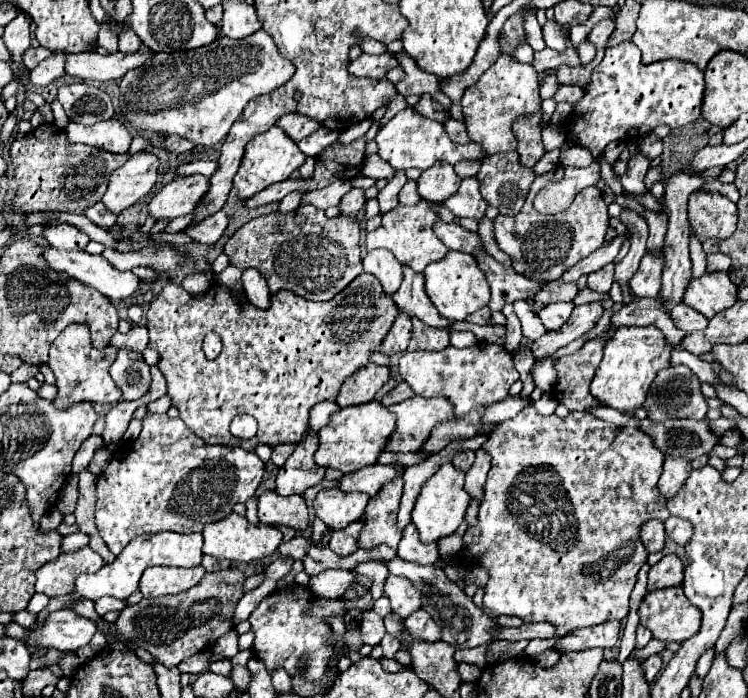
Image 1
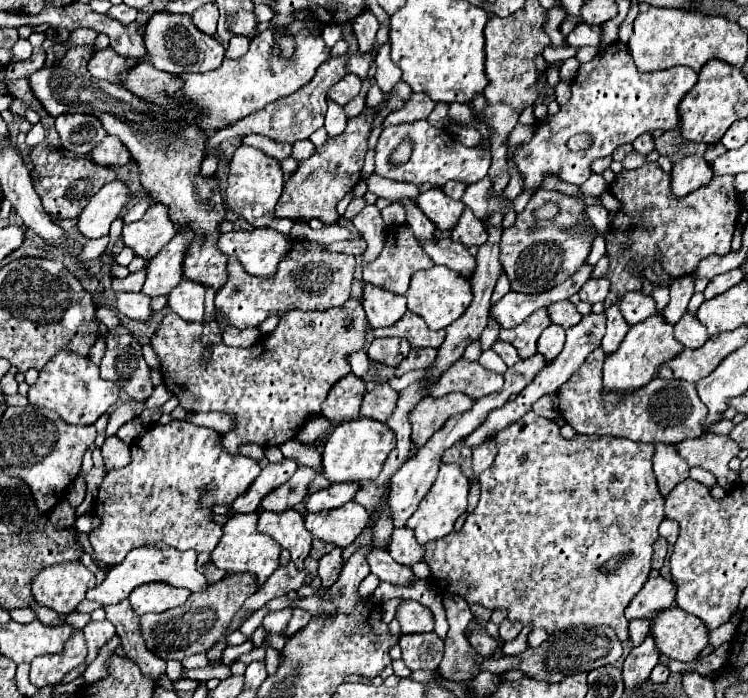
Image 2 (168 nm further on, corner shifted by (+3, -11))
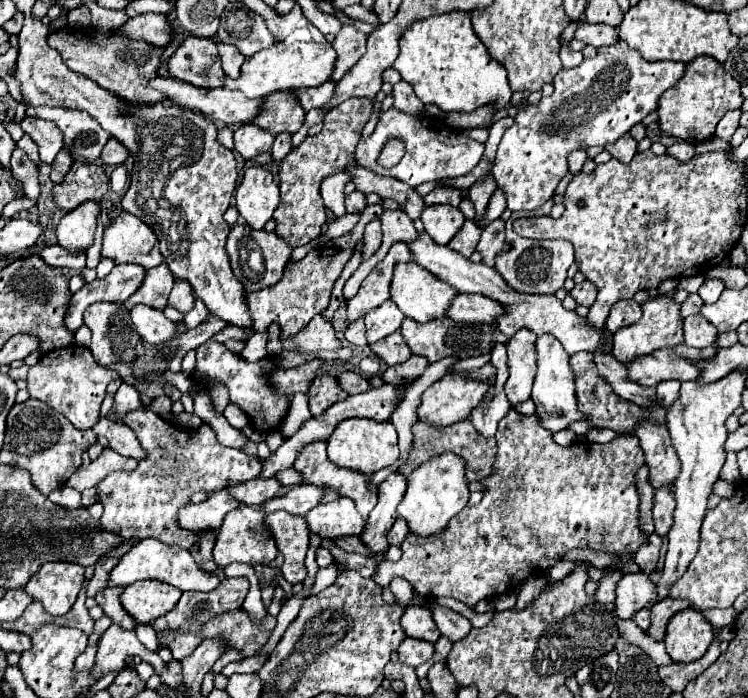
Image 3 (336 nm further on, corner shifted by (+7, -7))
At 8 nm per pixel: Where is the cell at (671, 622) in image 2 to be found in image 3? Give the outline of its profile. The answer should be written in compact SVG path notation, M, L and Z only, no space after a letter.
M687 609L675 615L667 625L665 645L667 653L675 663L691 663L701 659L711 641L713 641L713 627L697 609Z

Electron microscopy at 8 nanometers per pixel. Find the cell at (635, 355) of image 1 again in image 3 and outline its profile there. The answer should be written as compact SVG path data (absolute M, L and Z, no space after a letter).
M671 295L665 297L649 297L641 303L641 319L633 325L627 325L619 329L613 335L613 357L619 359L623 365L627 365L631 359L651 353L655 349L663 347L675 347L683 341L683 317L681 317L681 305L673 301Z

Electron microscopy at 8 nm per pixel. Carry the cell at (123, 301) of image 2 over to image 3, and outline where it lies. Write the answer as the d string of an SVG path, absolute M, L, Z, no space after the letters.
M139 305L133 307L129 315L137 327L139 337L151 345L165 343L177 335L177 323L169 321L161 311Z

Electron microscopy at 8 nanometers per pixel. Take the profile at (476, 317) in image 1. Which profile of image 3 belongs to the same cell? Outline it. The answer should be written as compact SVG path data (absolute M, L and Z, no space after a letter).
M447 317L433 319L431 323L415 323L415 319L403 319L403 325L401 325L401 333L411 353L425 357L429 363L435 363L443 357L453 357L453 355L457 359L485 355L495 345L493 331L495 331L495 323L455 323L453 319L447 319Z

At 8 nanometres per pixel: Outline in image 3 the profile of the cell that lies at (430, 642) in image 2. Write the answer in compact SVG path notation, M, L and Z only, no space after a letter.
M407 637L399 647L399 661L411 667L419 667L421 663L429 661L433 657L433 645L423 643L421 639Z

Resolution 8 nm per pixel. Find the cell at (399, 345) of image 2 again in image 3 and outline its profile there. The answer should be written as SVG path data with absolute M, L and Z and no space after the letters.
M395 331L395 333L387 335L379 343L373 343L371 351L379 359L383 359L387 365L397 365L397 363L403 363L403 361L407 361L411 357L411 351L409 351L401 331Z

